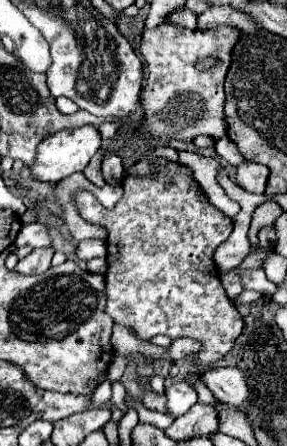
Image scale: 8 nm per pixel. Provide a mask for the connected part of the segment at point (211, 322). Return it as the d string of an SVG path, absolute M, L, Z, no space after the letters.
M170 162L170 176L154 176L154 180L138 180L136 176L124 178L124 196L114 208L104 208L94 194L78 190L74 194L78 214L108 230L108 272L106 272L106 312L116 324L132 328L142 340L150 340L156 334L170 338L190 336L202 342L198 352L198 364L202 368L218 362L242 332L242 318L220 286L216 264L212 260L214 250L230 236L232 220L224 216L216 206L202 198L200 186L192 180L192 170Z

